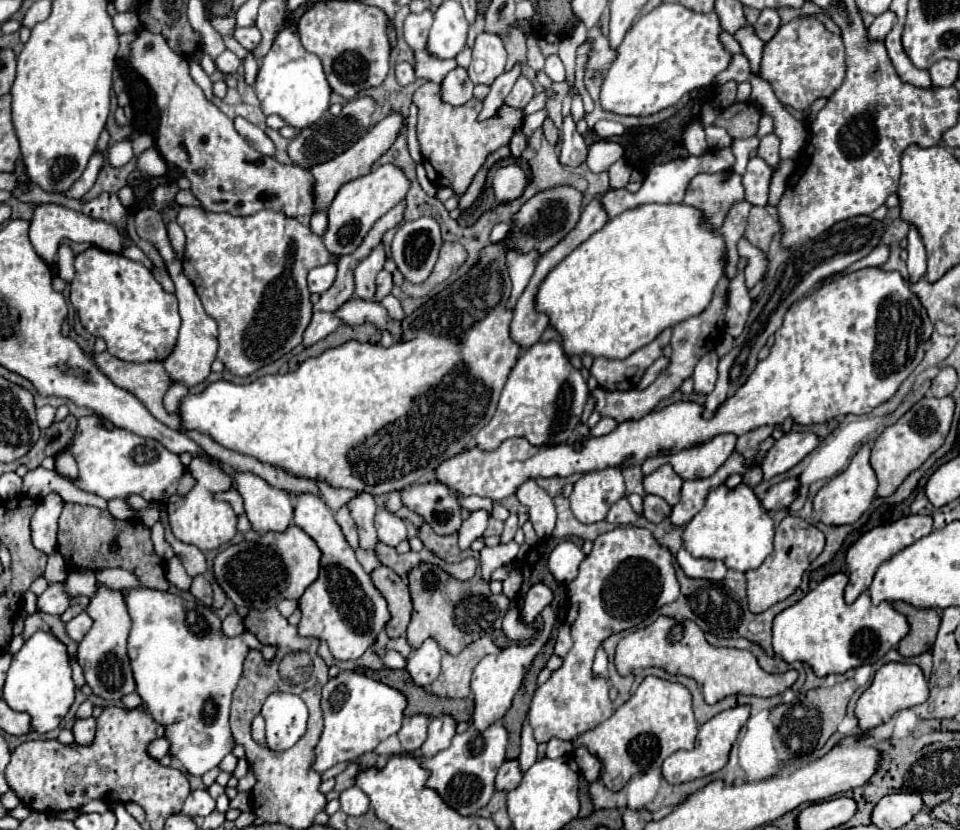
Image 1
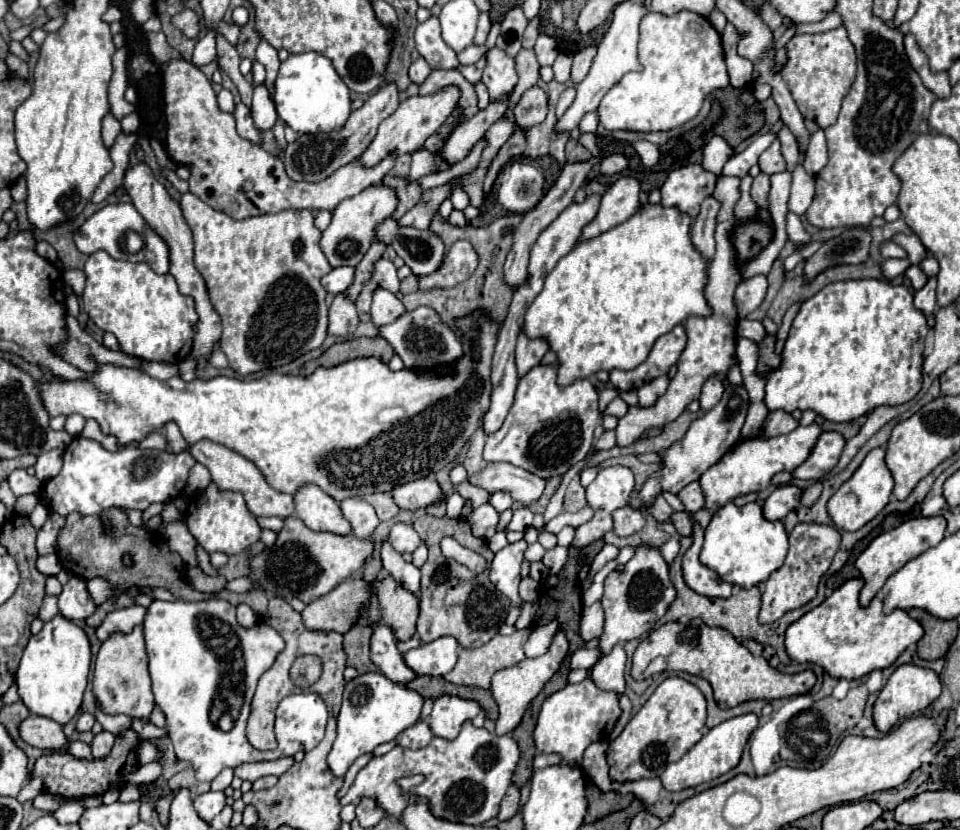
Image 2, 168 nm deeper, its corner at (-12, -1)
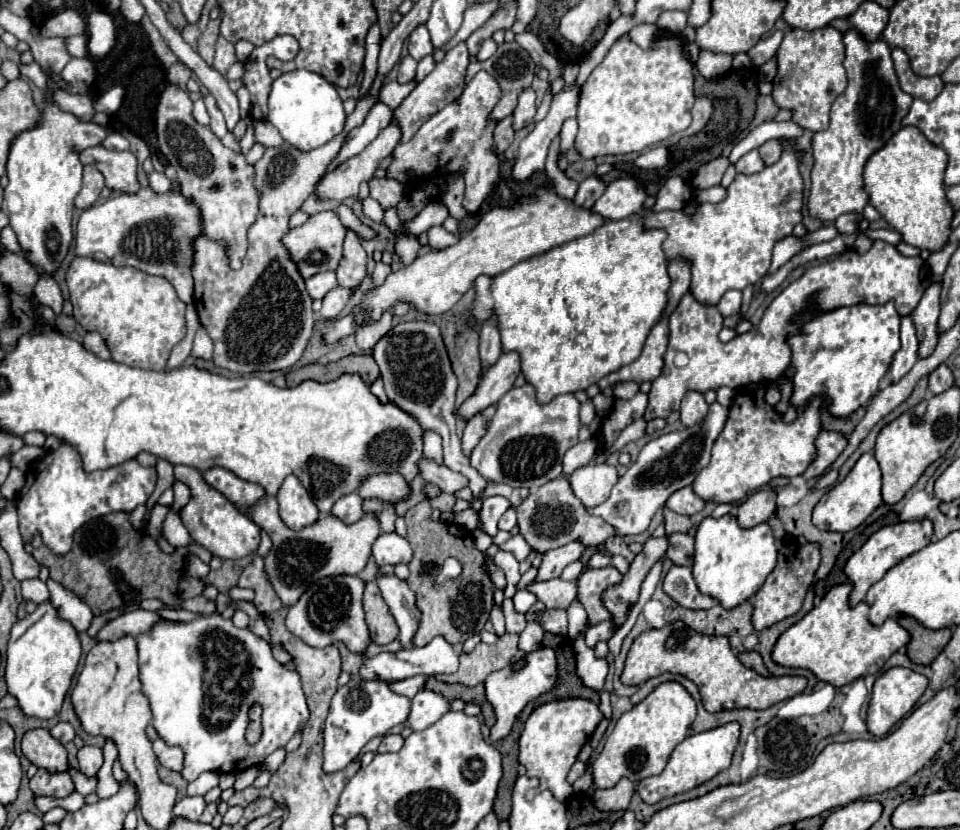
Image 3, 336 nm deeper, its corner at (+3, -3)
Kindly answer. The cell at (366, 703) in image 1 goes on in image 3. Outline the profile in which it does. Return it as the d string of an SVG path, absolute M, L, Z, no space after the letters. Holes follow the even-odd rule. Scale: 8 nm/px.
M352 678L348 684L338 686L330 702L330 714L324 724L324 772L344 770L362 750L362 746L374 738L384 736L392 726L404 724L410 714L410 700L406 696L394 694L382 682L364 682L362 678Z

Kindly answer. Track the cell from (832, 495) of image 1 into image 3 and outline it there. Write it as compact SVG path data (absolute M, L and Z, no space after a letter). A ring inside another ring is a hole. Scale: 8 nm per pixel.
M862 454L860 460L850 470L850 474L820 498L820 502L816 504L812 522L820 530L848 532L848 530L854 530L856 526L860 526L880 506L880 502L882 502L882 496L880 496L880 468L878 468L878 462L872 454Z

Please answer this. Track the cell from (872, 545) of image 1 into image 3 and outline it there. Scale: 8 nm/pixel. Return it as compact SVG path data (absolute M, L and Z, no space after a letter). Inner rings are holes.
M928 518L882 526L878 532L874 532L868 538L868 542L848 558L848 562L844 566L844 574L854 584L854 588L850 592L850 606L856 606L858 602L862 602L866 592L868 592L868 588L874 582L878 582L892 566L902 562L906 556L910 556L910 554L918 552L920 548L924 548L930 542L930 538L932 538L932 522Z

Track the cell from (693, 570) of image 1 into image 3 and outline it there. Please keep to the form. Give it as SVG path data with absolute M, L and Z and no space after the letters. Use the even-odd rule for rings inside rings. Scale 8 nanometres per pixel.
M672 566L668 570L668 574L664 576L664 592L684 608L692 610L712 608L712 598L698 590L692 578L692 570L686 566Z

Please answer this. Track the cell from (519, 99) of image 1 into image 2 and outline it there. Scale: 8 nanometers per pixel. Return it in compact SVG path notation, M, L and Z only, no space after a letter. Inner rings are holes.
M533 86L523 94L523 100L519 102L519 108L515 108L515 120L517 126L521 126L523 130L529 130L537 124L541 124L547 116L547 94L543 88Z

